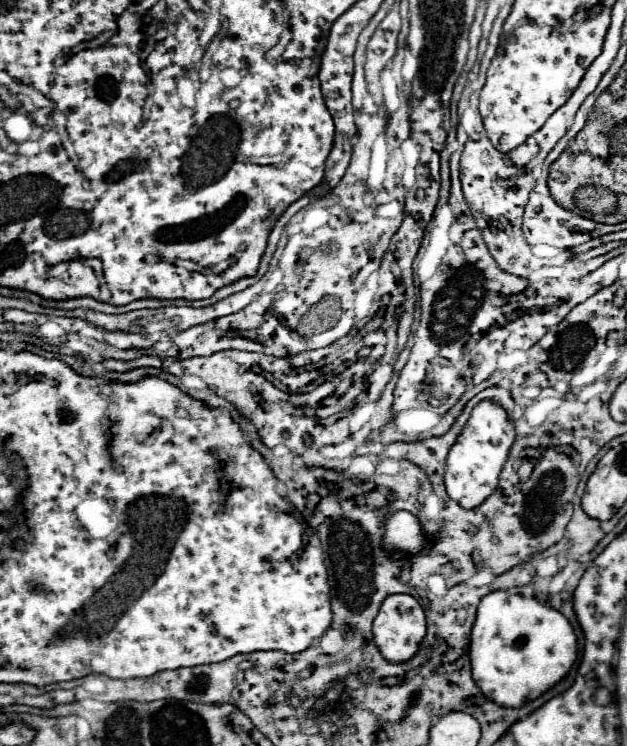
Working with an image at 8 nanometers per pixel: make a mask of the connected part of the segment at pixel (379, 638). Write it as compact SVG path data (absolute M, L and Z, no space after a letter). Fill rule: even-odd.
M409 594L390 595L390 598L386 598L386 602L380 606L372 632L374 632L376 646L380 648L382 656L388 662L406 662L408 658L412 658L412 654L416 654L416 650L420 648L420 642L426 634L424 610L414 596Z

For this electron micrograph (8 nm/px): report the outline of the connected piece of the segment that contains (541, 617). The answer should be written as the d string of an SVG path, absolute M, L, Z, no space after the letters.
M494 590L486 594L478 604L470 640L472 678L486 698L492 698L502 706L522 706L526 700L538 698L556 682L560 682L560 678L564 678L570 666L574 664L576 650L578 650L576 634L568 618L534 596L510 594L508 590Z

